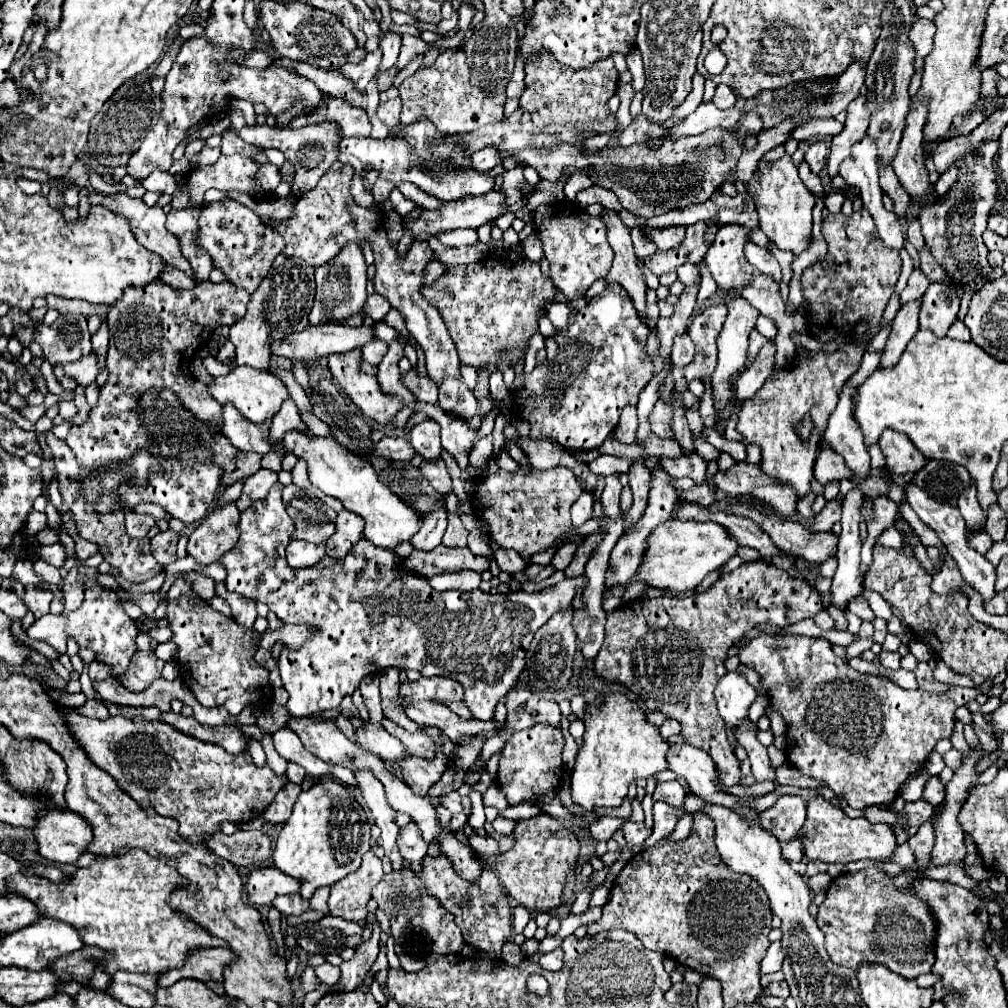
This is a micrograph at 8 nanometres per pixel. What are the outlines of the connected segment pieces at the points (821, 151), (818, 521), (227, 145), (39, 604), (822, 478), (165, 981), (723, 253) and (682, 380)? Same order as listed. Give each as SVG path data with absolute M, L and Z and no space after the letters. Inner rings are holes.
M815 142L815 144L811 144L811 146L809 146L809 150L805 152L805 158L803 158L803 160L809 164L811 172L819 176L819 174L821 174L821 170L823 170L823 164L825 164L827 154L829 154L827 144L823 144L823 142Z
M829 500L825 508L813 518L813 530L815 532L829 532L835 522L841 520L841 504L835 500Z
M223 134L223 142L221 142L221 154L241 154L241 156L247 156L251 158L253 154L259 154L261 150L243 142L237 134Z
M33 584L25 586L25 596L23 602L27 604L27 608L33 612L35 618L41 618L45 614L49 614L49 604L53 600L53 592L51 590L41 590L35 588Z
M823 446L815 460L815 478L825 486L831 480L851 480L853 472L847 468L845 460L837 452Z
M195 948L187 954L187 960L181 968L161 974L157 978L157 986L167 988L181 978L195 978L205 982L219 996L225 996L221 968L225 968L225 962L229 962L229 958L233 958L233 952L229 948Z
M739 224L721 226L715 242L705 254L705 264L717 286L723 290L741 290L753 278L753 266L749 266L743 254L743 244L749 240L749 232L749 228Z
M725 304L711 306L691 320L691 324L687 328L687 334L695 342L695 358L689 366L673 368L675 396L681 398L681 392L687 388L687 384L693 378L713 374L713 366L717 364L717 344L715 344L715 340L717 340L717 334L721 332L723 322L725 322Z

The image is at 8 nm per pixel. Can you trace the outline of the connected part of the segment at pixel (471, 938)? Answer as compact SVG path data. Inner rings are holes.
M441 854L437 858L425 856L423 860L423 872L419 878L425 882L427 890L451 912L455 914L455 922L463 932L465 944L473 946L475 950L481 950L491 960L501 958L503 944L513 936L513 912L509 906L509 898L505 896L505 890L495 874L495 870L483 862L483 874L477 882L463 882L453 874L453 868L449 868L447 858Z

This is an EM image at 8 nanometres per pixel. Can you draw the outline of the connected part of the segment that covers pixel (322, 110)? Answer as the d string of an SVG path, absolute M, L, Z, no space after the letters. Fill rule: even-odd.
M331 96L329 104L319 106L315 110L315 114L295 118L288 128L299 129L313 124L313 122L321 122L325 118L339 122L339 126L343 128L343 136L347 136L347 138L349 136L365 136L365 138L371 136L371 124L369 124L367 112L347 104L345 100L341 100L337 96Z

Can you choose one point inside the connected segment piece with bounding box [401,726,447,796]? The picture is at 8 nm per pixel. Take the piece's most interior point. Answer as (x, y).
(420, 774)

